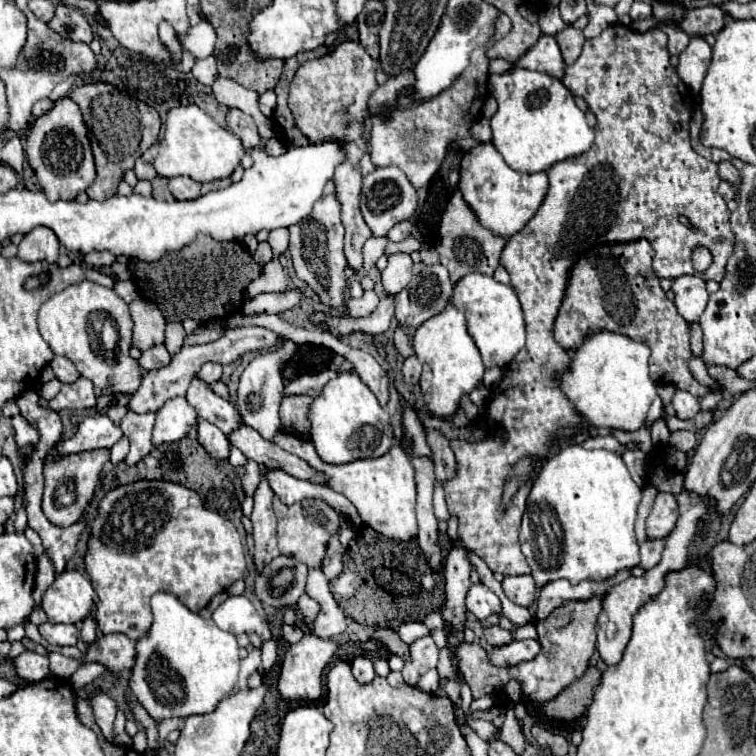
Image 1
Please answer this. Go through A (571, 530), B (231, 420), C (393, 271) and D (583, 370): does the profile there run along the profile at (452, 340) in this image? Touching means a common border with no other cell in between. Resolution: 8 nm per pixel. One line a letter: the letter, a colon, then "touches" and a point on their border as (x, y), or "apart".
A: apart
B: apart
C: apart
D: apart

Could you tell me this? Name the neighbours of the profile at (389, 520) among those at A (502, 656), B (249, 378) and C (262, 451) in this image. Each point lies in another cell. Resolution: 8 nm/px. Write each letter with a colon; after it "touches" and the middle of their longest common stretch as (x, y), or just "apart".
A: apart
B: touches (275, 433)
C: touches (301, 459)

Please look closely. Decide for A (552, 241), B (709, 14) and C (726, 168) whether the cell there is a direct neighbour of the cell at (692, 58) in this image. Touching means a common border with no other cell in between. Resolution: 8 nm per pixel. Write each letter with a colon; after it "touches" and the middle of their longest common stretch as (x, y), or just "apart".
A: touches (683, 82)
B: touches (698, 35)
C: apart

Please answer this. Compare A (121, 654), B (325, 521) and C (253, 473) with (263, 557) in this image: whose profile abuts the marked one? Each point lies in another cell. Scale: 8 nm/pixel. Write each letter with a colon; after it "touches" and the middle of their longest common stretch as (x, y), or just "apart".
A: apart
B: touches (276, 525)
C: touches (260, 480)

